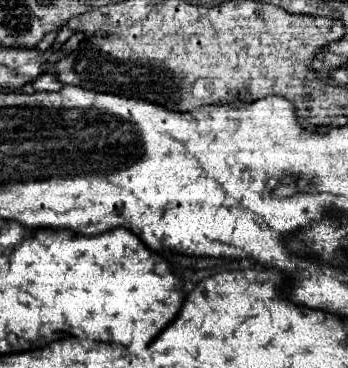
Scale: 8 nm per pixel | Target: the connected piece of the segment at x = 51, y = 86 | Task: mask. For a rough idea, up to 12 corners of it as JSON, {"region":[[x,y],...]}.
{"region":[[55,70],[32,83],[35,91],[57,92],[63,84]]}

